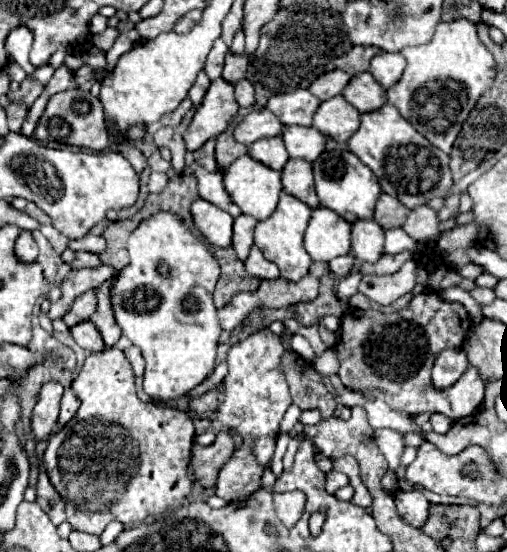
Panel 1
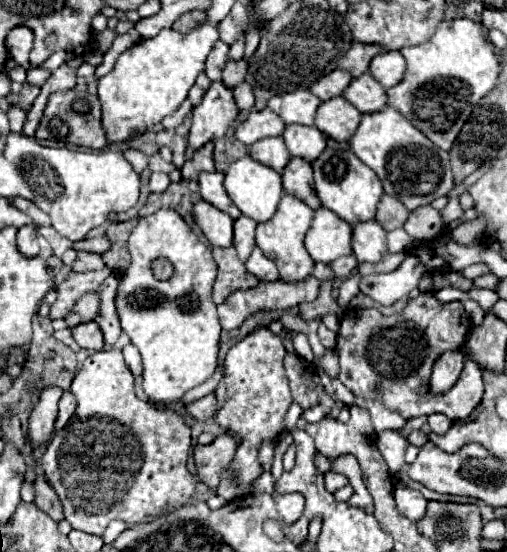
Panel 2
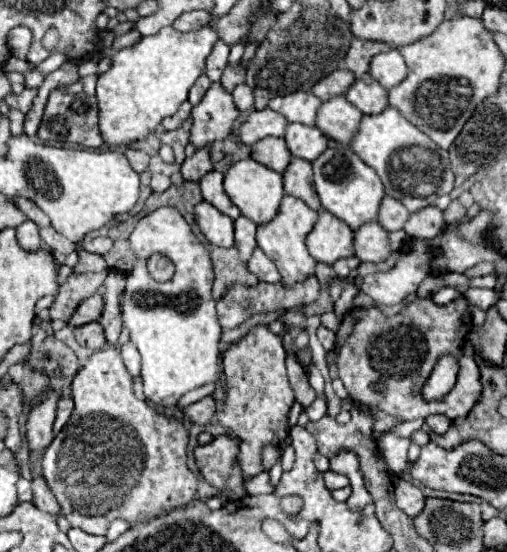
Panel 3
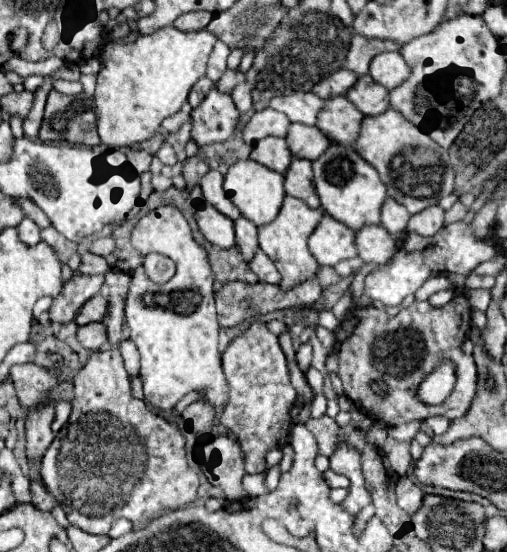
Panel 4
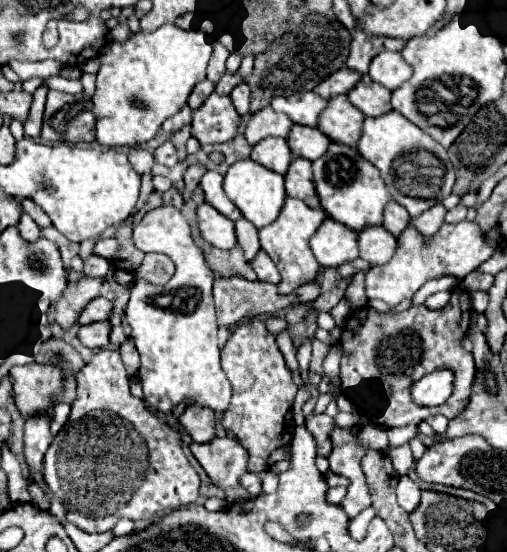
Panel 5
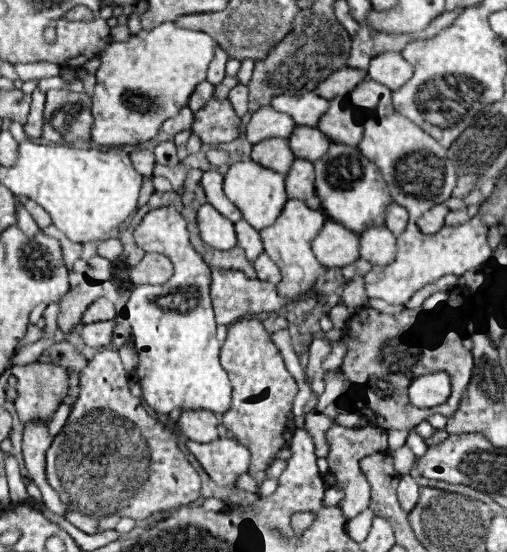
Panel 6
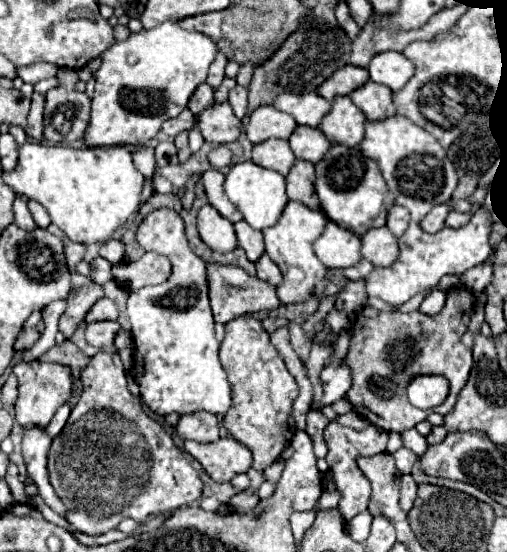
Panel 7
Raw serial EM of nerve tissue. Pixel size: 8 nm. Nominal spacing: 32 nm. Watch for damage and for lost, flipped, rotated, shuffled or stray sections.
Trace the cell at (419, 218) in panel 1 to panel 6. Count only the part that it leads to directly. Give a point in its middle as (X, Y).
(432, 222)

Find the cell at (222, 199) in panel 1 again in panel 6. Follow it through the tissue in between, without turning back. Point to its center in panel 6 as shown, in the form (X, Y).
(213, 182)

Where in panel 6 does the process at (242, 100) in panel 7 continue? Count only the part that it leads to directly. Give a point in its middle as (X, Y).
(238, 97)

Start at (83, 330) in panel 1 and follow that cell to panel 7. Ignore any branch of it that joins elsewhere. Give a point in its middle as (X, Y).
(97, 334)

